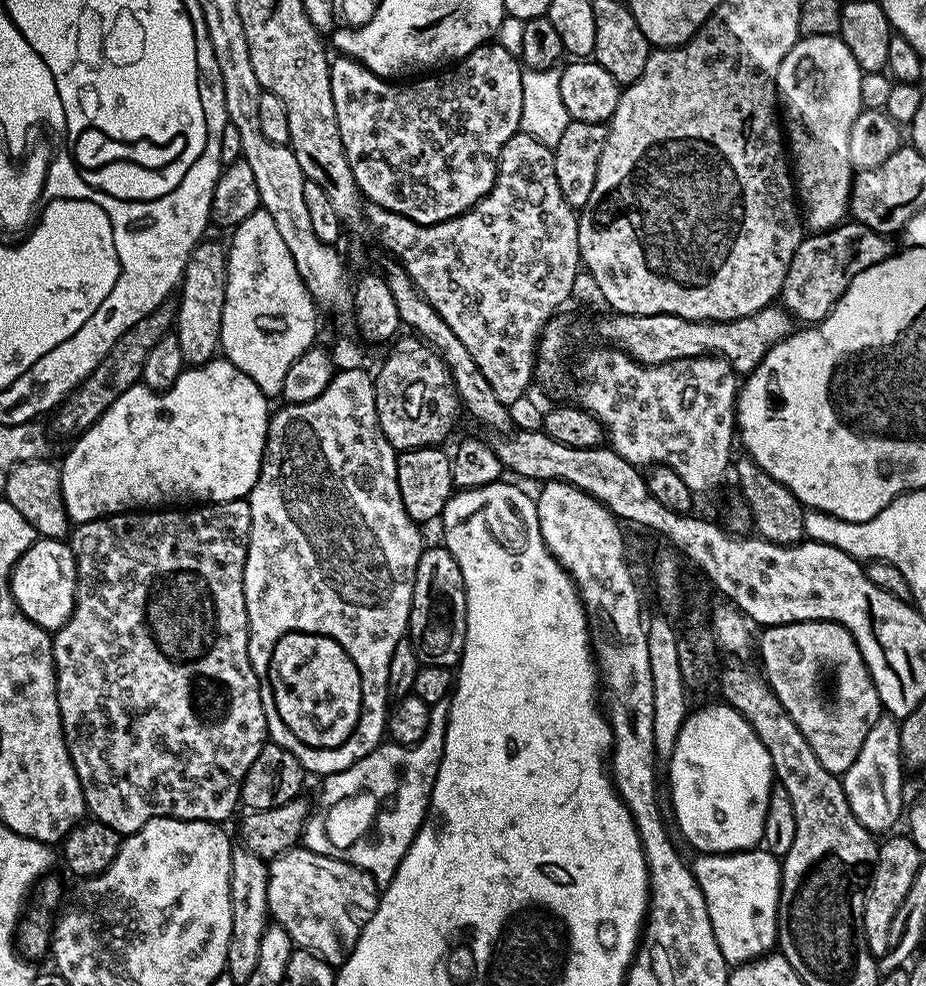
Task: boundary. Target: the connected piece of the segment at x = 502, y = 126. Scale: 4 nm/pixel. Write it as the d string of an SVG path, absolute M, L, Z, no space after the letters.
M489 42L453 63L450 70L425 76L425 80L389 82L343 54L328 69L342 146L363 199L409 216L415 224L440 224L473 208L494 186L502 146L521 131L524 72L511 50Z

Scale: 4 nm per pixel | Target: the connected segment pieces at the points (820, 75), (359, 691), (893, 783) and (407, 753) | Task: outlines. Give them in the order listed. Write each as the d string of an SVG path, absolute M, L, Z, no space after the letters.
M839 35L805 36L797 40L796 45L790 50L790 54L786 54L786 58L782 58L782 66L778 70L778 78L776 79L776 90L779 99L782 101L783 115L784 112L788 115L788 124L786 120L786 140L790 145L791 159L794 161L794 183L798 189L799 199L802 201L802 212L806 217L806 224L809 229L831 230L845 219L848 212L848 195L852 189L852 178L854 175L854 169L850 162L850 126L854 126L854 118L858 118L858 114L862 111L861 85L862 73L858 62L854 62L854 54L850 54L850 50L842 43Z
M288 636L282 642L272 642L272 646L278 646L270 666L276 698L284 706L280 718L286 718L294 734L322 754L322 764L340 764L340 750L346 748L364 714L366 680L362 666L342 642Z
M881 713L878 722L870 728L870 733L866 734L866 739L862 742L862 749L859 750L851 766L841 775L841 784L843 792L846 794L847 804L851 812L858 818L859 822L865 829L873 834L889 833L890 829L904 812L902 804L904 794L902 792L902 770L904 771L903 756L901 755L901 736L899 721L887 713Z
M433 704L430 707L430 726L426 726L426 734L414 746L407 748L391 742L381 743L380 747L354 762L346 771L323 777L320 805L317 808L315 805L304 821L303 847L364 869L376 879L377 885L390 883L410 842L423 826L424 817L429 815L434 778L438 774L438 766L444 753L445 723L445 705Z

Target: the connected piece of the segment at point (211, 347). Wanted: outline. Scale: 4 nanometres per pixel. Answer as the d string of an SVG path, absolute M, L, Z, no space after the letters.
M201 239L190 254L188 265L184 268L183 277L178 285L180 300L176 304L176 322L174 334L178 338L178 346L182 346L185 365L205 364L221 351L220 331L222 330L222 310L226 302L226 282L228 281L228 253L225 245L216 240Z

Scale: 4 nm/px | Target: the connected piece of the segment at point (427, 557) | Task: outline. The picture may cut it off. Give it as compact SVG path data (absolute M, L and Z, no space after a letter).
M443 546L425 547L416 571L407 631L421 665L429 664L450 669L459 665L466 642L467 617L466 590L464 579L458 570L458 562L454 562L452 555Z

